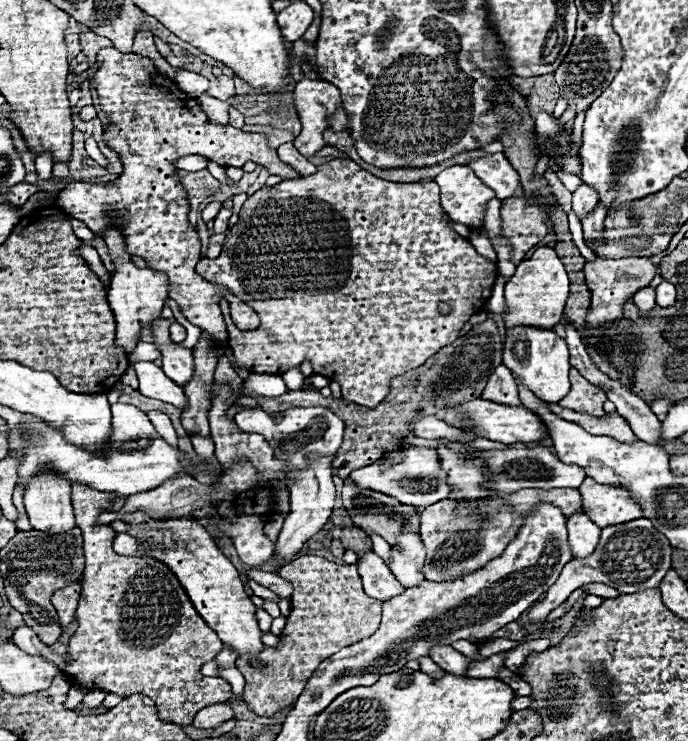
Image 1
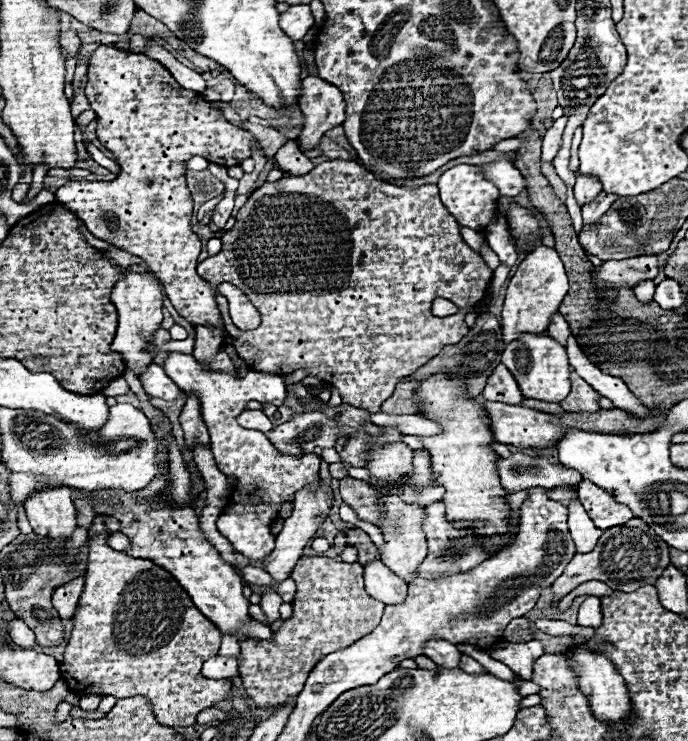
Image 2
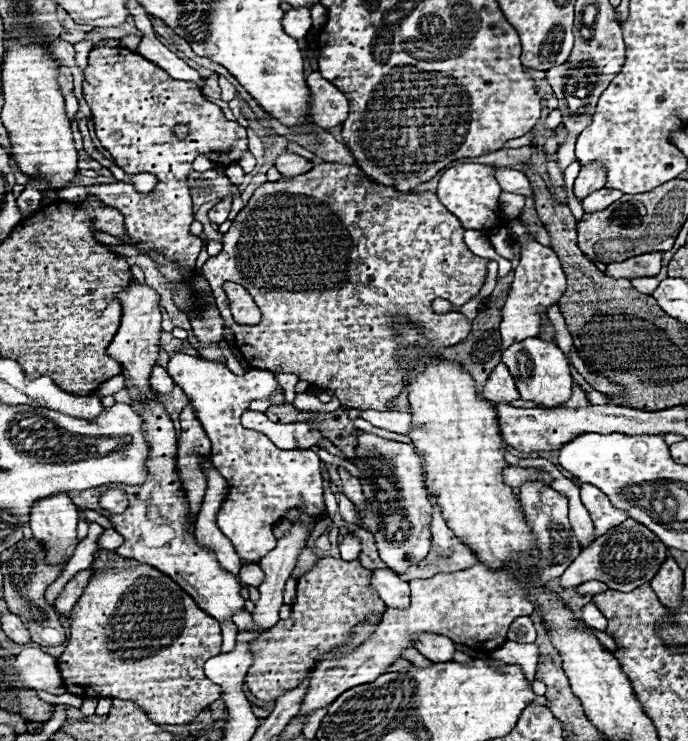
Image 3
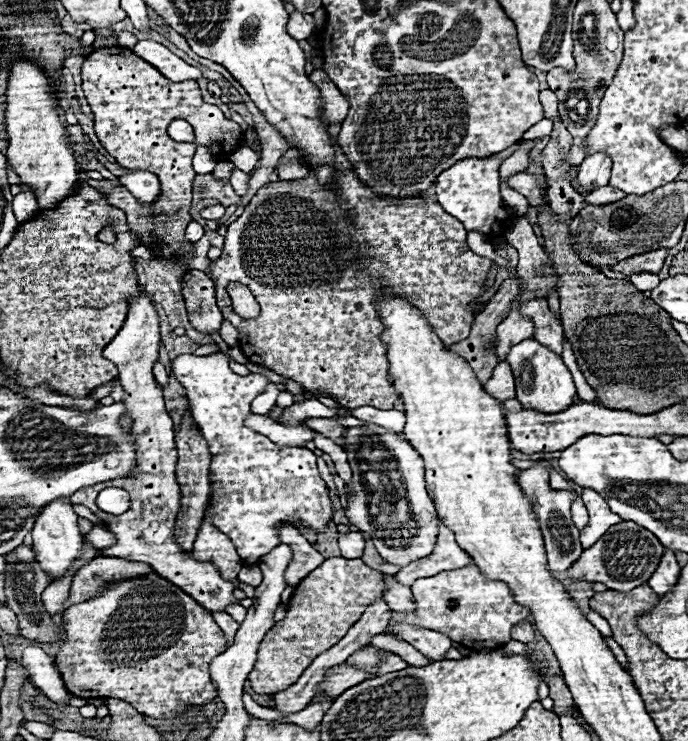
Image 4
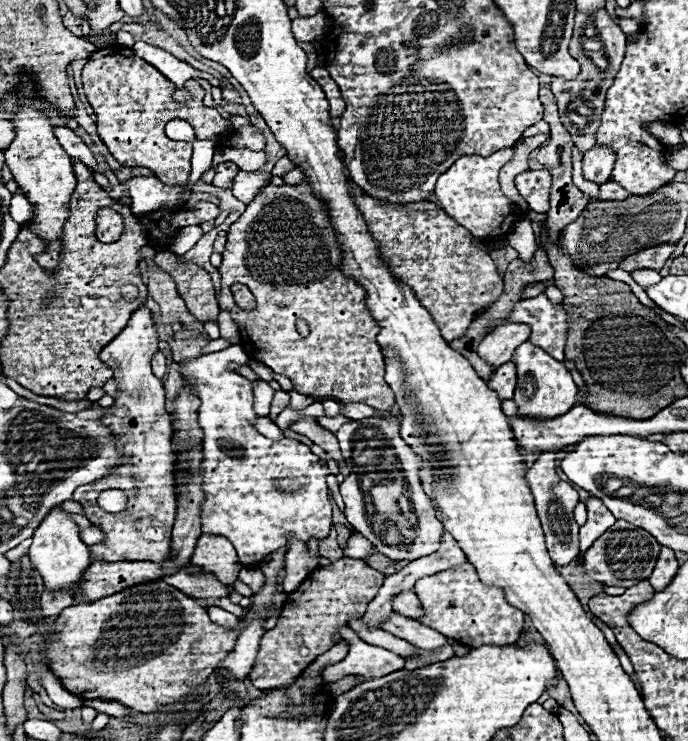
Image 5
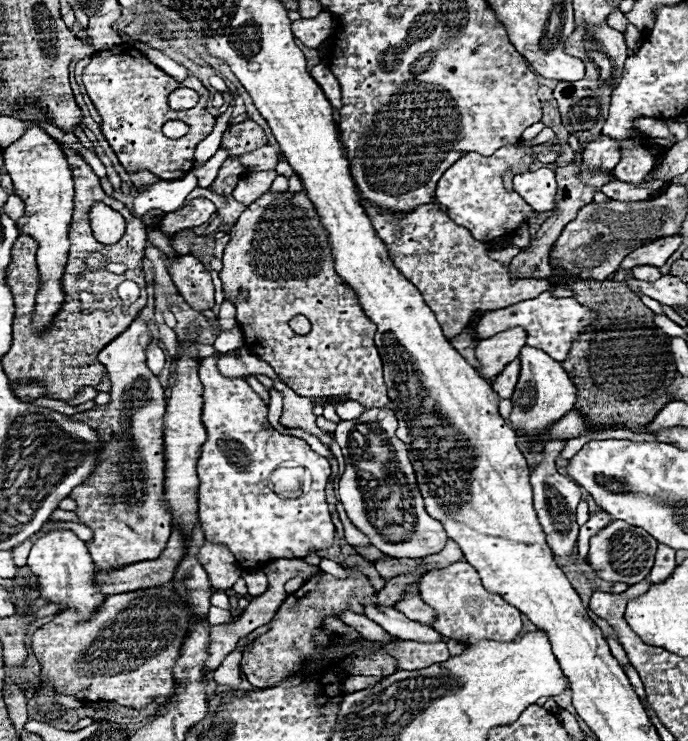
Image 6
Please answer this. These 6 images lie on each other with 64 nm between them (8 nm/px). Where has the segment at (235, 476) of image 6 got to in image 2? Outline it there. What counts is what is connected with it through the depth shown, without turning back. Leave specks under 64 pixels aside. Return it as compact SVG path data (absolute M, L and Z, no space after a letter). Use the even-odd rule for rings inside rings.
M172 352L166 358L164 370L180 390L184 390L186 394L194 394L200 400L204 424L208 426L212 440L210 450L214 454L218 470L226 476L236 478L236 488L230 496L230 502L218 518L218 530L232 542L236 552L254 562L262 560L274 548L270 524L278 518L282 504L292 502L294 494L300 488L316 488L318 468L322 462L320 456L314 452L304 456L288 456L284 452L278 452L262 432L246 430L236 422L238 414L246 410L246 404L250 400L282 404L286 398L282 376L250 370L246 376L234 378L232 374L206 368L204 364L196 362L194 356L180 352Z

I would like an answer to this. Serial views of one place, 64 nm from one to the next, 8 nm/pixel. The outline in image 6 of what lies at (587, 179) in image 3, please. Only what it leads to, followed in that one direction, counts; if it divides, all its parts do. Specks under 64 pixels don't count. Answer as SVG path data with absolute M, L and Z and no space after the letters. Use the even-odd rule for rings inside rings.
M600 134L584 148L582 160L590 168L612 170L620 162L620 144L616 144L616 140L612 140L610 136Z

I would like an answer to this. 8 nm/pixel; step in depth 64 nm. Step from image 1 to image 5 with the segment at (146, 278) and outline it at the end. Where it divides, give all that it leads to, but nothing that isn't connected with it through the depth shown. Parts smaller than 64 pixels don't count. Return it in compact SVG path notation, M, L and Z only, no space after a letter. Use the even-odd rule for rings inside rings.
M140 306L126 328L112 340L108 342L102 352L100 360L108 364L114 370L114 380L118 384L118 396L114 398L112 412L104 414L104 424L116 432L116 436L128 436L132 440L120 440L120 452L124 452L124 462L112 476L104 476L104 480L96 480L94 484L86 484L76 488L72 500L80 502L84 508L84 516L92 522L92 526L100 528L104 532L104 540L98 544L92 544L90 554L94 560L148 560L148 562L166 562L168 560L168 550L170 550L170 534L174 526L174 516L176 516L176 496L174 496L174 482L172 482L172 468L174 468L174 450L172 450L172 428L170 428L170 414L164 408L164 386L162 382L152 374L150 360L154 352L158 350L158 338L156 338L156 328L150 318L150 310L146 306ZM104 490L122 490L128 496L126 508L118 514L104 512L98 506L98 496ZM182 566L182 570L178 570L176 574L172 576L164 576L164 582L172 584L174 588L182 590L184 594L188 596L194 596L194 598L202 598L206 600L206 606L214 606L214 602L222 596L228 596L230 594L230 588L220 584L212 574L204 572L200 576L196 574L190 574L184 570L186 566Z

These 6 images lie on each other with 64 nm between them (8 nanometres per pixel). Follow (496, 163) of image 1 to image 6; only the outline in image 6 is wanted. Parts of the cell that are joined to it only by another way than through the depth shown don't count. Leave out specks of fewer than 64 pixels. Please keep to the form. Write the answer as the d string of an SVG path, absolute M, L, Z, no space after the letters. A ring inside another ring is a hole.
M540 168L536 172L526 172L516 176L516 192L528 202L536 212L548 212L556 206L556 176L550 168Z

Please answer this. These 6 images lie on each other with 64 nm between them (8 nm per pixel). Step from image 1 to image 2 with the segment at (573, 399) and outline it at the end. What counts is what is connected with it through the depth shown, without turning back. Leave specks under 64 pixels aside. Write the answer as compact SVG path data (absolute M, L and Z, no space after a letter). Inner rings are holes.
M576 372L570 374L570 380L572 380L572 390L570 390L568 398L560 402L560 406L566 408L566 412L596 412L596 410L600 410L600 406L598 406L600 394L596 390L592 390Z

